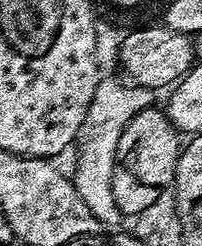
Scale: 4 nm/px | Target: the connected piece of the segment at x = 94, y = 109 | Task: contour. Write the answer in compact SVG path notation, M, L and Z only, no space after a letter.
M105 76L98 80L87 117L83 119L75 140L78 161L75 165L75 173L73 172L71 177L73 184L79 197L86 202L87 209L90 209L95 219L100 221L102 228L108 230L109 228L118 230L124 219L112 192L115 154L118 153L119 138L122 137L123 130L135 114L156 102L154 100L156 92L152 88L138 87L133 83L126 84L117 85L113 78L105 78Z

